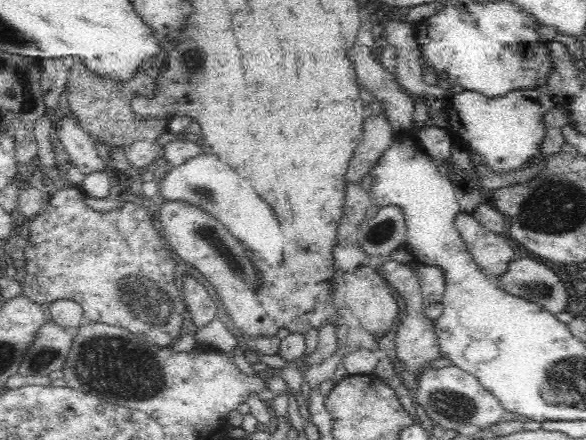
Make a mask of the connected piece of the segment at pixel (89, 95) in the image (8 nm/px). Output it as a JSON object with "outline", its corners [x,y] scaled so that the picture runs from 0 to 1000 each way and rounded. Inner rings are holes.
{"outline":[[[131,139],[118,168],[113,211],[119,257],[159,323],[176,323],[188,345],[208,343],[230,382],[256,382],[271,361],[276,334],[268,330],[268,316],[288,298],[288,270],[271,264],[244,268],[230,264],[224,250],[224,225],[230,216],[258,225],[268,211],[265,180],[254,175],[249,157],[237,157],[217,189],[203,189],[184,175],[169,175]]]}

